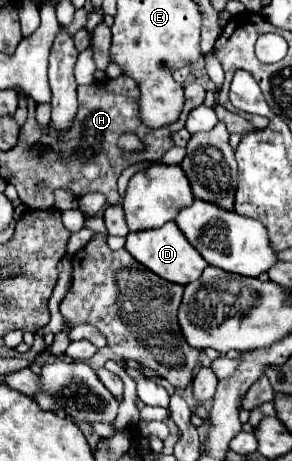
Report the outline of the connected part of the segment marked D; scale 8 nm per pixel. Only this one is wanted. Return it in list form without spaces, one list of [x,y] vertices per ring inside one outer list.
[[[164,223],[164,227],[152,229],[152,231],[130,231],[126,235],[126,251],[140,261],[146,269],[154,271],[156,275],[164,277],[172,283],[188,285],[192,279],[198,279],[202,271],[208,267],[208,263],[202,259],[202,255],[184,239],[184,233],[176,227],[176,223]]]

